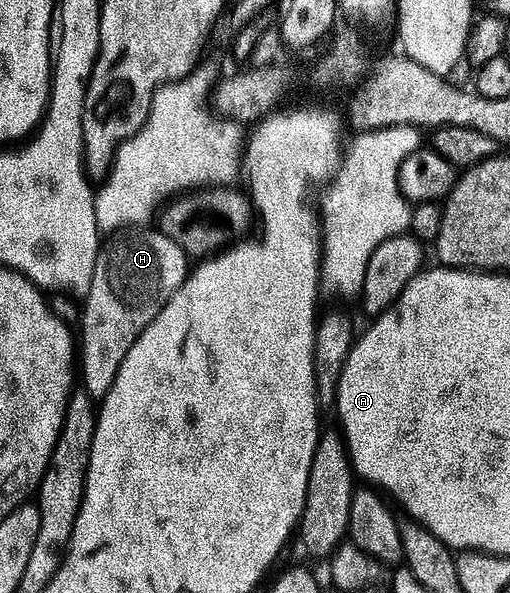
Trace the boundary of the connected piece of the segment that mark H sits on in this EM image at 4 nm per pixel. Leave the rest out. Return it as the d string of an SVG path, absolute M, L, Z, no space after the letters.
M123 230L106 240L83 303L81 383L92 400L106 397L134 343L184 285L190 270L188 255L158 230Z

